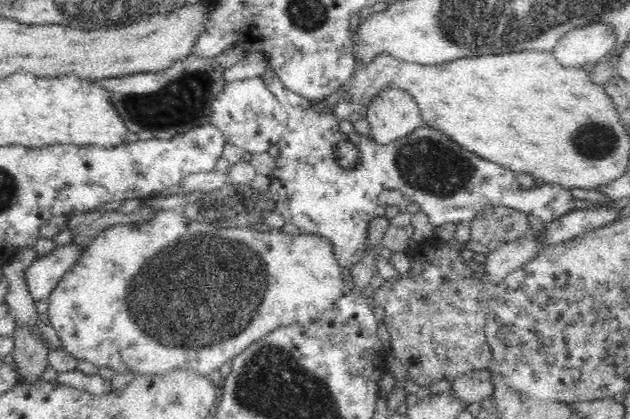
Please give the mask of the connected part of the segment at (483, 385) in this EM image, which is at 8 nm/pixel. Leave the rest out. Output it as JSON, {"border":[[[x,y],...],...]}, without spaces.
{"border":[[[490,368],[471,370],[453,380],[451,392],[465,402],[481,402],[493,394],[493,374]]]}

